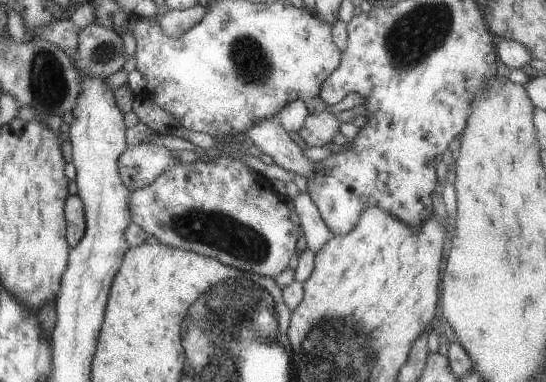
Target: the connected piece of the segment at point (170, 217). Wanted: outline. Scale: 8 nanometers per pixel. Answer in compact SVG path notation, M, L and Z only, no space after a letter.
M235 157L214 158L214 162L208 164L204 164L202 161L196 161L170 167L168 170L165 170L163 174L161 174L152 184L135 191L131 191L128 197L128 204L131 212L131 221L134 224L141 226L141 228L147 232L147 235L157 237L160 244L212 257L218 262L221 262L223 265L231 266L232 268L247 273L257 274L261 277L275 279L287 267L289 267L290 260L292 260L298 252L297 244L302 238L301 226L297 226L297 224L291 220L290 209L292 205L290 204L290 201L285 197L282 197L275 189L273 189L272 182L269 178L266 178L263 174L245 166L243 162Z

